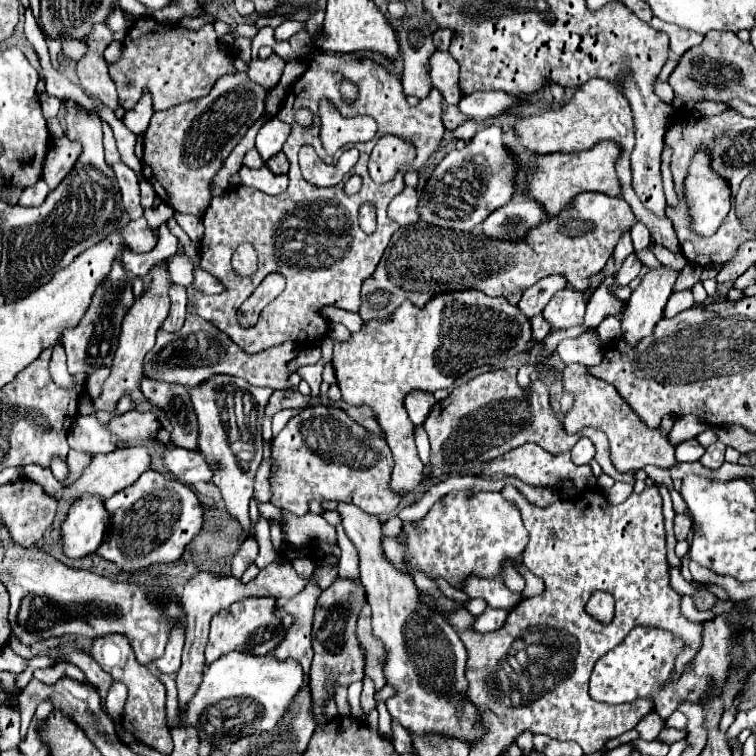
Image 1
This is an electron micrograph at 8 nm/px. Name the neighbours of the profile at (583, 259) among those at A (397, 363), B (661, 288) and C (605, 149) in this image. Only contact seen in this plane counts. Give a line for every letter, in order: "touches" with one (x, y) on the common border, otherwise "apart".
A: touches (463, 289)
B: apart
C: touches (584, 192)

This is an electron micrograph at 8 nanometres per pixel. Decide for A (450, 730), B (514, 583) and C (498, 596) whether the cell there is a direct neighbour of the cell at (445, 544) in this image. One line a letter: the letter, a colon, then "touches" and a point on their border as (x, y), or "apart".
A: touches (390, 562)
B: touches (511, 566)
C: touches (481, 577)

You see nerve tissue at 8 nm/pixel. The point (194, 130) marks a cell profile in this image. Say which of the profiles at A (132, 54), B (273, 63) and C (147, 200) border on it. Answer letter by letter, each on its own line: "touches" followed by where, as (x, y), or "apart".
A: touches (198, 98)
B: touches (256, 82)
C: touches (151, 185)

